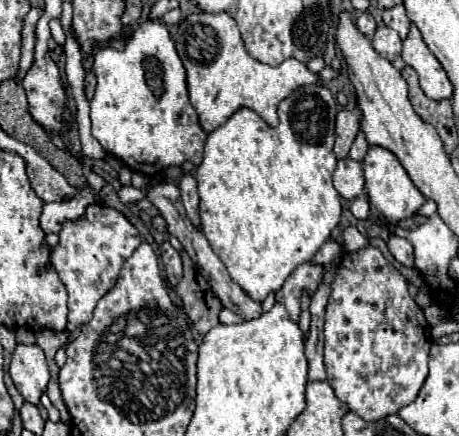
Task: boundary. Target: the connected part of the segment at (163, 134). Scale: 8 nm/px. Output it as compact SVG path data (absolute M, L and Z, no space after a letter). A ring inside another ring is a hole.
M148 20L140 24L124 50L102 46L94 52L92 70L96 74L96 92L90 100L92 136L102 148L118 156L128 168L152 178L168 166L180 166L190 160L196 166L202 162L206 132L198 124L198 116L190 104L186 90L186 72L166 24ZM146 56L156 56L164 64L166 92L156 98L146 84L142 62Z

